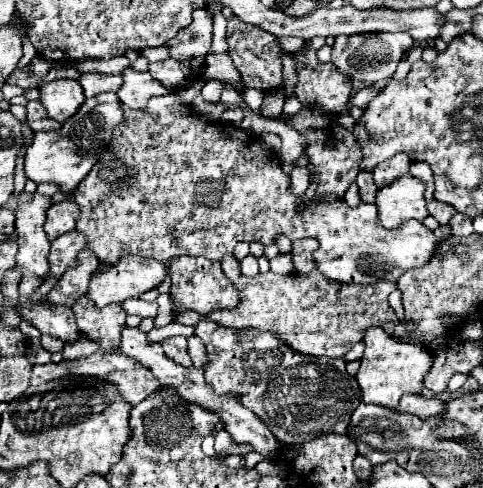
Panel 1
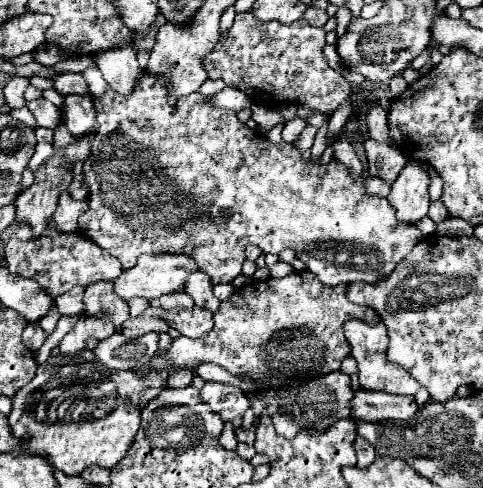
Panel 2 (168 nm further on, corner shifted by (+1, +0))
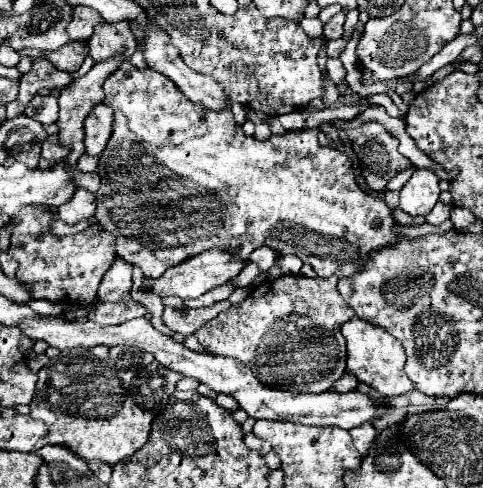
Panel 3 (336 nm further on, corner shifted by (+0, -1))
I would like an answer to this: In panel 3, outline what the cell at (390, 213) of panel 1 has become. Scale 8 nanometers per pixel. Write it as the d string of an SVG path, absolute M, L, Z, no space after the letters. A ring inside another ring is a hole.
M417 168L399 192L399 208L411 216L427 216L437 204L439 192L439 178L431 170Z

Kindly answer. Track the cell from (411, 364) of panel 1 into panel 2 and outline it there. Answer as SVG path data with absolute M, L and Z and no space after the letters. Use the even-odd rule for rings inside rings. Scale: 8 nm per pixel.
M352 319L344 323L344 335L346 335L346 341L350 343L350 355L358 363L358 377L360 377L362 389L384 391L384 393L394 393L394 395L414 395L420 389L420 383L416 383L416 379L412 379L404 367L388 361L386 357L388 331L382 321L376 325L368 325L366 321Z

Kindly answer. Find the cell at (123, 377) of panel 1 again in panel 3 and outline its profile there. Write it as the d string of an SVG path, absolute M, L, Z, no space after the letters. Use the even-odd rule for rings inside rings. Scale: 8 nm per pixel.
M335 276L267 278L243 302L233 304L225 312L219 312L216 318L205 324L205 328L201 328L199 344L213 354L233 356L243 364L249 364L256 377L261 376L261 382L273 388L285 388L291 392L325 392L345 374L347 350L345 350L345 338L339 328L353 316L355 316L353 308L349 308L341 298L341 294L337 292Z

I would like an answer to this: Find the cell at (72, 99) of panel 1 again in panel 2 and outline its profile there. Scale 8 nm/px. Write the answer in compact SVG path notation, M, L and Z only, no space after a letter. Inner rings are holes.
M66 95L62 109L66 127L76 139L96 133L96 109L90 95Z

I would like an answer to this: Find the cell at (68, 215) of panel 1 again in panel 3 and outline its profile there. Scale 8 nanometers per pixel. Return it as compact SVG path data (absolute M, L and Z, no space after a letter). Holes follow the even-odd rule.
M77 188L73 196L57 208L57 216L67 224L77 224L81 220L89 220L95 216L95 194Z

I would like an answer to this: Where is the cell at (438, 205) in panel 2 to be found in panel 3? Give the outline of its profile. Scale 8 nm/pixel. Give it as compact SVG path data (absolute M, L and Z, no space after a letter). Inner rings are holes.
M437 202L437 204L435 204L435 208L427 214L427 222L429 222L429 224L441 224L441 222L445 222L445 220L449 218L451 210L453 210L453 206L451 206L451 204Z

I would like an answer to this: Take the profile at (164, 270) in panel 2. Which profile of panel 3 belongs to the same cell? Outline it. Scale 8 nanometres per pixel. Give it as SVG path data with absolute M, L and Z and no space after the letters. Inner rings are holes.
M209 248L197 256L191 256L187 260L183 260L177 266L171 266L163 272L161 278L153 280L153 278L145 278L143 280L143 288L147 292L153 292L157 296L179 296L183 300L187 298L199 298L201 294L205 294L211 288L217 288L229 280L233 280L241 270L243 270L243 262L235 260L233 256L229 256L229 252L221 250L221 248Z

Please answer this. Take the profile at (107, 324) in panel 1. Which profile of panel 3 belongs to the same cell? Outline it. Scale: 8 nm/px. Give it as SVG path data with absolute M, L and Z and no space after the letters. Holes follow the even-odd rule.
M115 260L113 268L103 276L97 292L97 300L101 302L129 302L131 298L131 266L123 260Z

